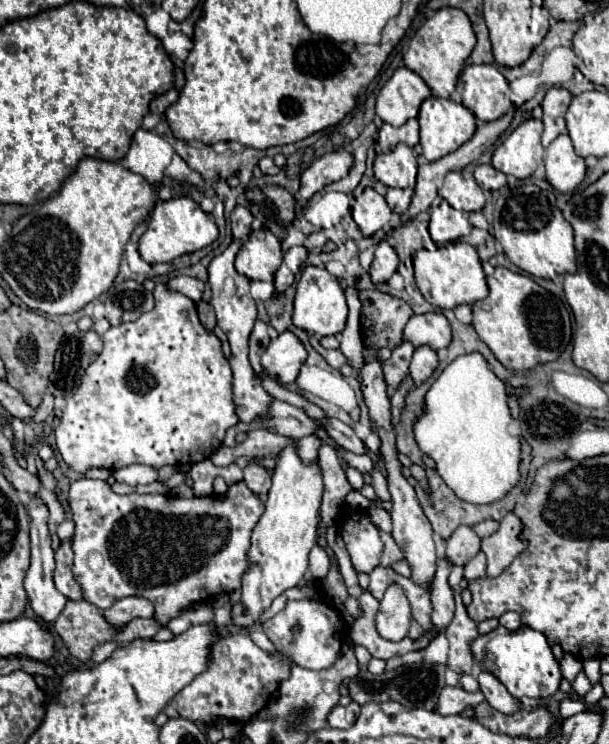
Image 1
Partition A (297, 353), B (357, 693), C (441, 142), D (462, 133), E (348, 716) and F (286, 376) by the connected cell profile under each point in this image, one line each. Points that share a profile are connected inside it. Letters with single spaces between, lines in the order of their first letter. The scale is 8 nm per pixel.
A F
B
C D
E

